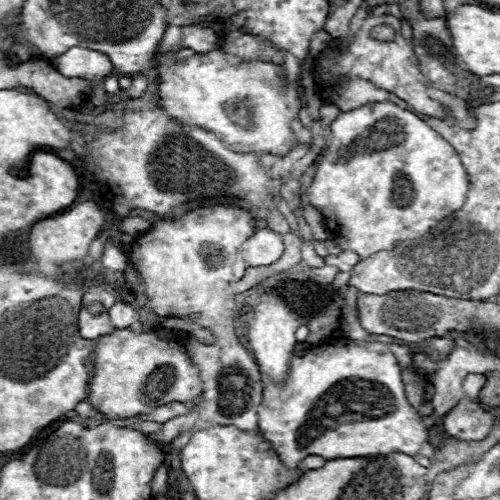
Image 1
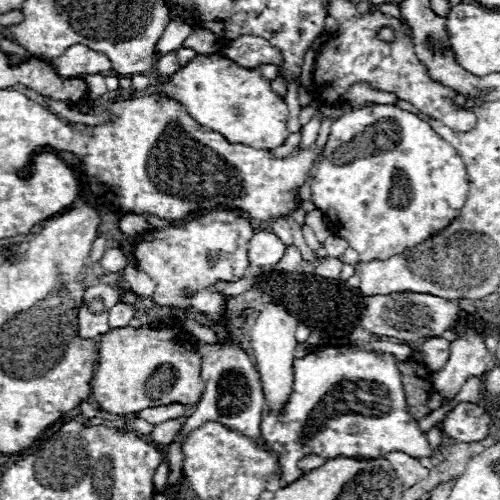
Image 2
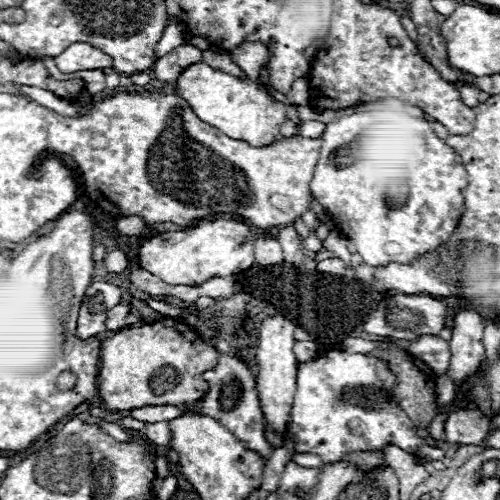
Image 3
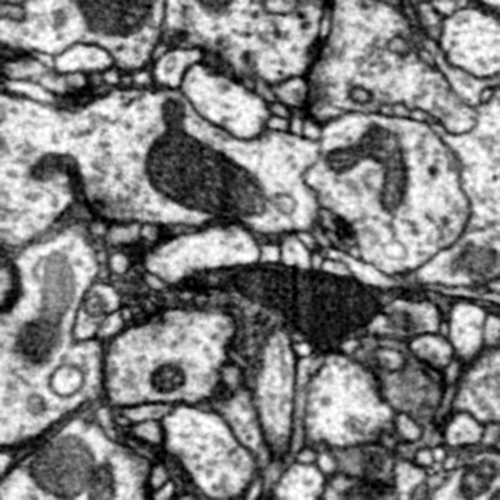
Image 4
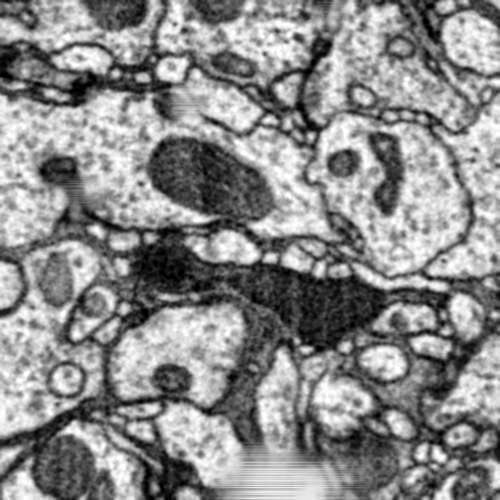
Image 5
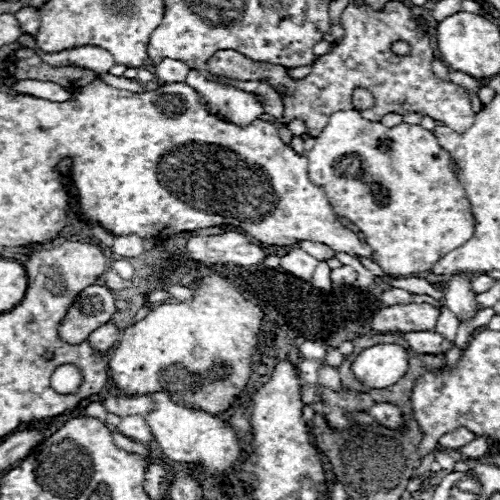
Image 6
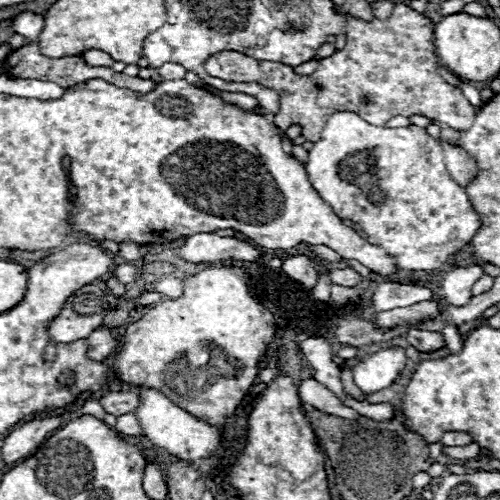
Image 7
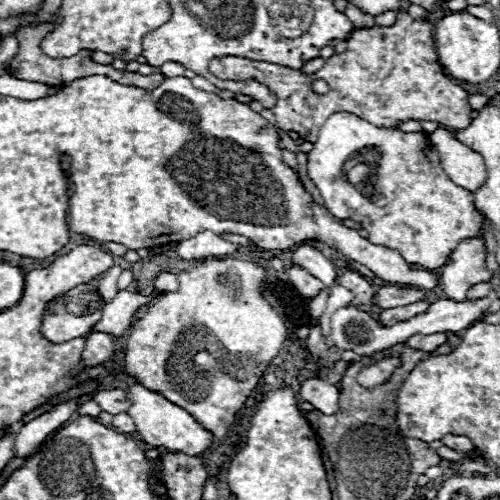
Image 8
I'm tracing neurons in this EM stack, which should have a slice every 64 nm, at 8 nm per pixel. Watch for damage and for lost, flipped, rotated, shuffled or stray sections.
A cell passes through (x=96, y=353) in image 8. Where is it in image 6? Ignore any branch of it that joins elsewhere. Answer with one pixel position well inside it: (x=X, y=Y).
(x=103, y=339)

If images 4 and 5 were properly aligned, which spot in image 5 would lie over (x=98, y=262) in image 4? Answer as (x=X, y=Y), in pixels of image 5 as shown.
(x=98, y=262)

